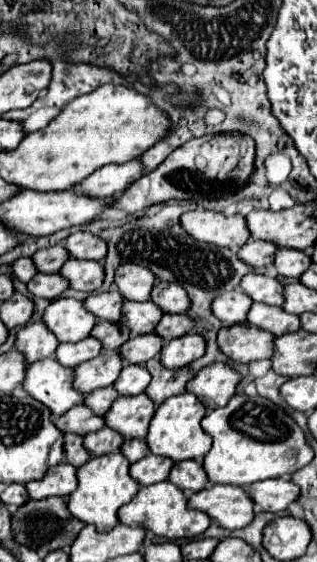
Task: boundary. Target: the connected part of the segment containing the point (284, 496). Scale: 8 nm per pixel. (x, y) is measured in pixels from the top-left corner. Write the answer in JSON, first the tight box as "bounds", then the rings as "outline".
{"bounds":[245,479,299,513],"outline":[[[265,479],[257,481],[257,485],[247,485],[245,493],[253,499],[259,511],[281,513],[299,497],[299,487],[289,479]]]}

